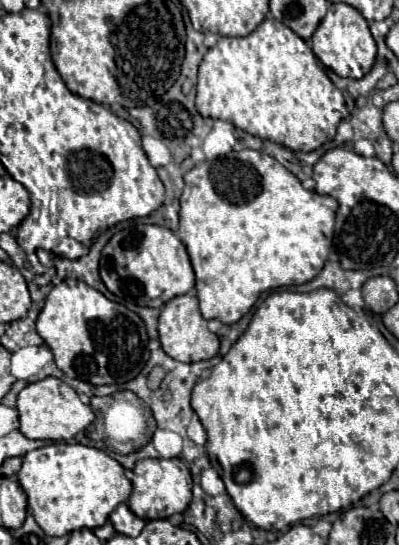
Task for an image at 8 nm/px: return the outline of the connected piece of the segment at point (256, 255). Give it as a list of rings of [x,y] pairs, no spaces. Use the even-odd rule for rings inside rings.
[[[241,150],[229,156],[201,162],[185,174],[185,188],[179,210],[179,238],[187,246],[195,276],[197,298],[205,320],[217,318],[223,324],[241,320],[259,294],[273,288],[297,286],[313,280],[325,266],[333,244],[337,200],[305,190],[295,174],[291,174],[273,156],[257,150]]]

